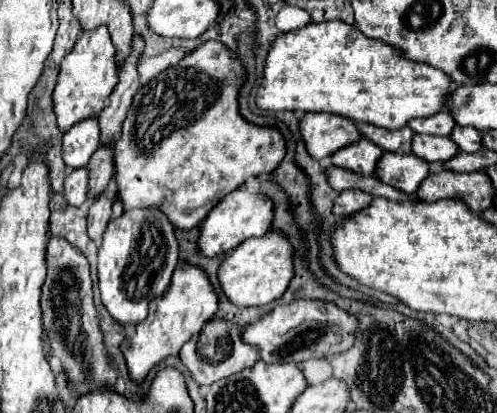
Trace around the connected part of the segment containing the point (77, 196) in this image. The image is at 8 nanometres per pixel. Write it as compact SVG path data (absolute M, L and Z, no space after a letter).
M74 169L64 179L64 199L72 207L82 207L86 203L88 193L88 171Z

